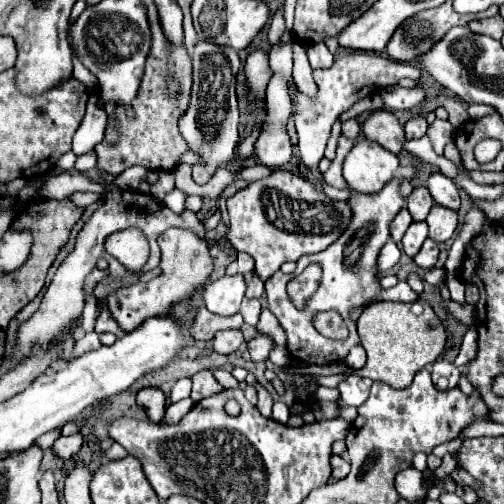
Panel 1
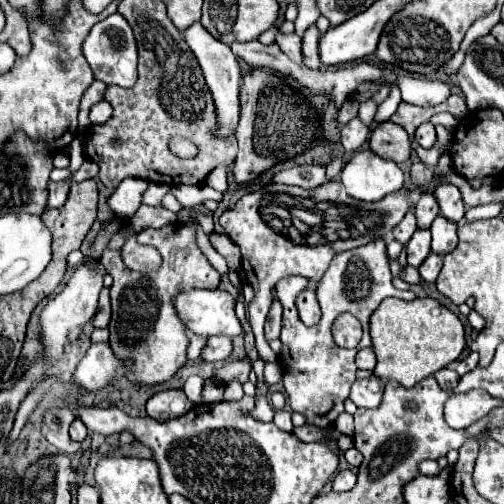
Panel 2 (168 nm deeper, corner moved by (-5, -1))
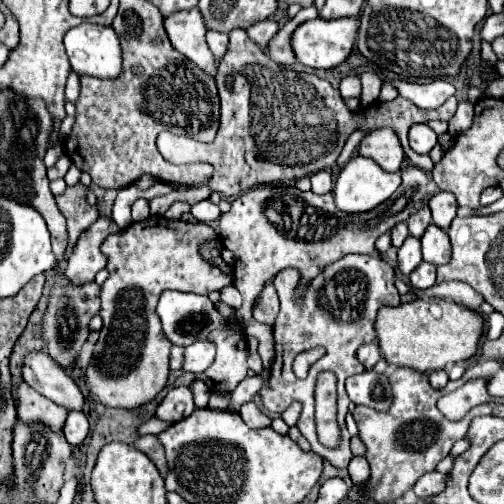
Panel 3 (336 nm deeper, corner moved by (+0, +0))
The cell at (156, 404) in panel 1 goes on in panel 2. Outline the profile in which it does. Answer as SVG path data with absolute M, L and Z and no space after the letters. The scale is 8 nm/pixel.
M169 389L169 391L155 393L147 401L147 415L157 421L167 421L167 419L189 413L191 407L193 403L187 399L183 389Z

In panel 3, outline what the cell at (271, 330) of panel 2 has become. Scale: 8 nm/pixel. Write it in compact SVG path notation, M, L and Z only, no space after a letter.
M268 282L262 288L262 292L254 304L254 318L258 322L270 324L270 328L272 328L272 324L276 322L276 316L278 316L278 296L276 296L274 286Z

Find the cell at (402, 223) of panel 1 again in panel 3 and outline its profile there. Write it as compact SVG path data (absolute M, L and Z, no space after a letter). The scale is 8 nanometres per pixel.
M406 222L396 224L396 226L390 230L390 234L392 234L392 246L400 248L402 242L406 240L406 236L408 236L408 226L406 226Z

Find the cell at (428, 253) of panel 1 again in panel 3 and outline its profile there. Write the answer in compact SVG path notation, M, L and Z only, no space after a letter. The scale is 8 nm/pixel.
M422 262L412 274L410 274L410 284L418 290L426 290L430 286L434 286L436 282L436 266L434 264L426 264Z

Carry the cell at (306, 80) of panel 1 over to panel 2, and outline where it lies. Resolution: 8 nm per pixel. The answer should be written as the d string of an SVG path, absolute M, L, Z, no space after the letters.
M277 33L275 43L279 45L279 49L295 63L301 63L301 37L295 33Z

